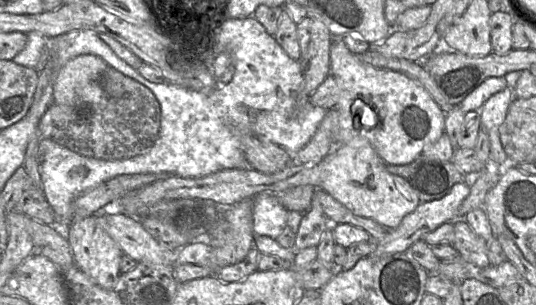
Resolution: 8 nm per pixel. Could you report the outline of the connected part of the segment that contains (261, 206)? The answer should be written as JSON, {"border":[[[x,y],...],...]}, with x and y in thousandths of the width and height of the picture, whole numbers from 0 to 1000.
{"border":[[[483,633],[472,646],[472,761],[476,774],[515,784],[535,738],[537,689],[521,662],[515,636]]]}

